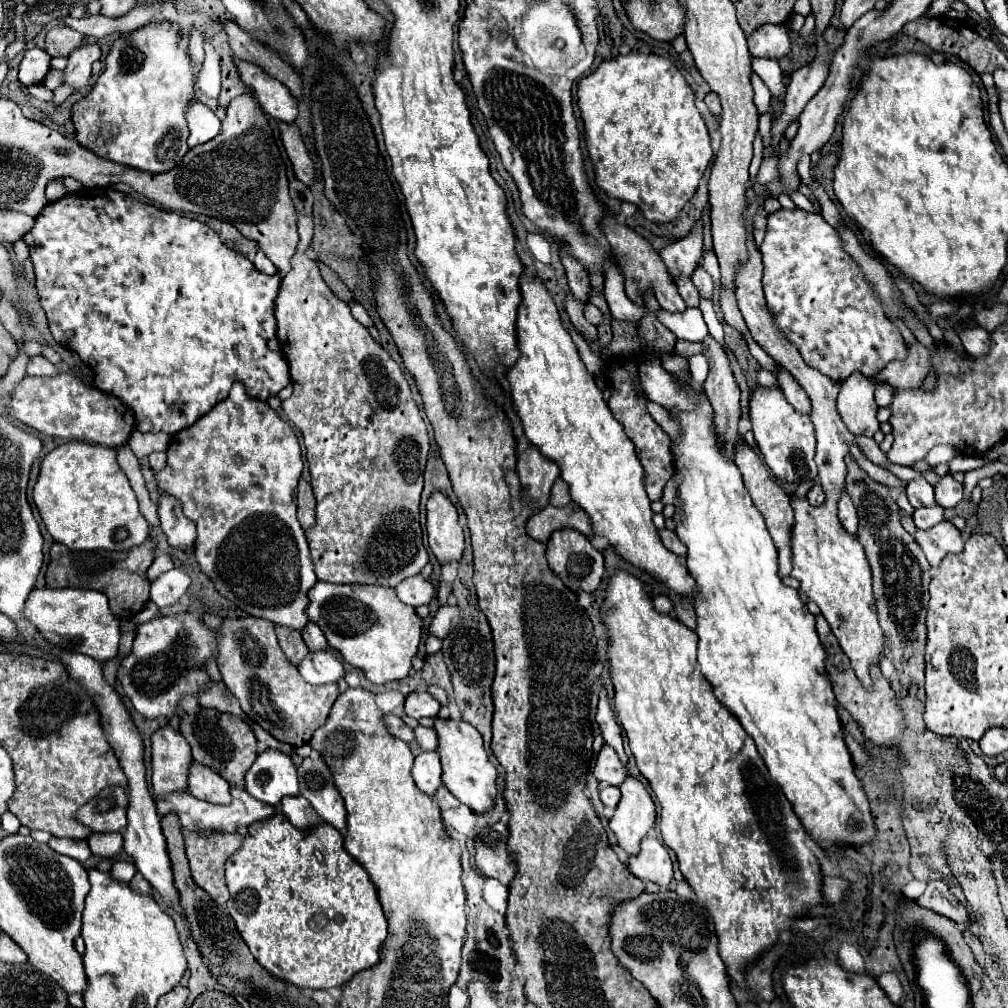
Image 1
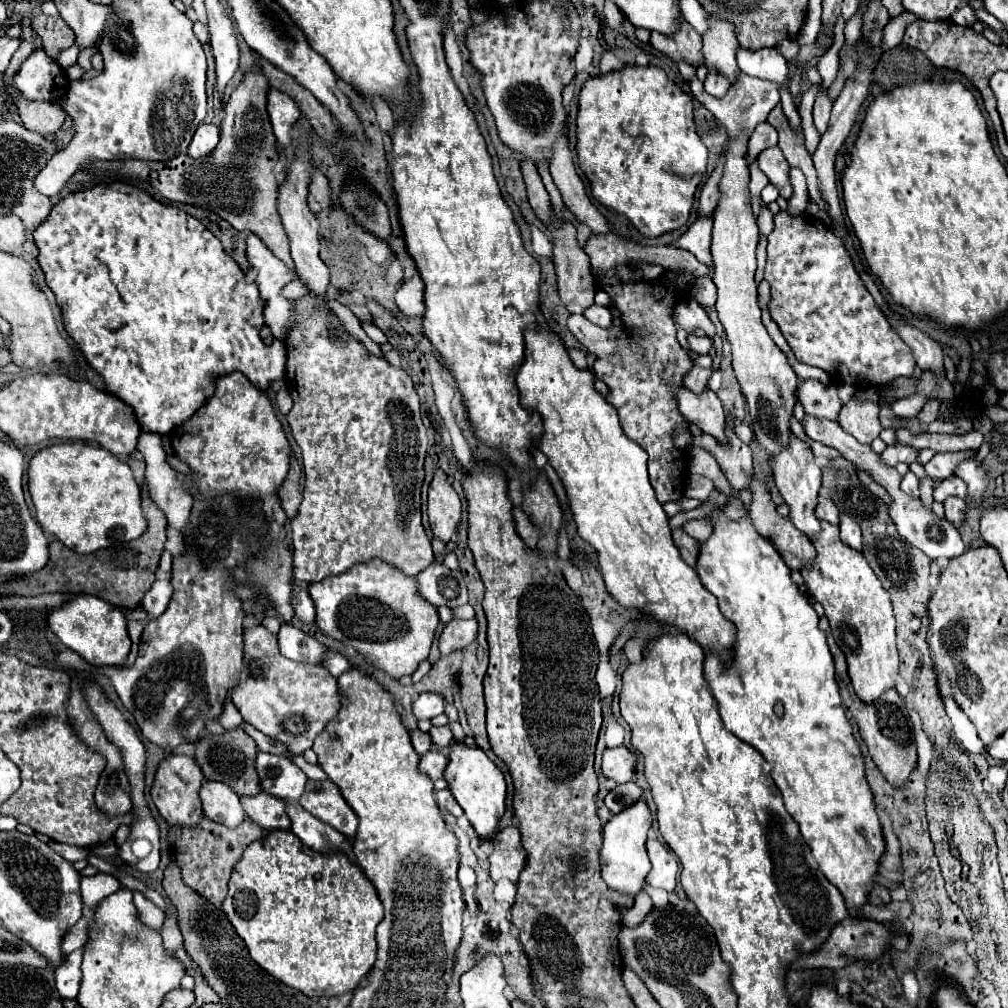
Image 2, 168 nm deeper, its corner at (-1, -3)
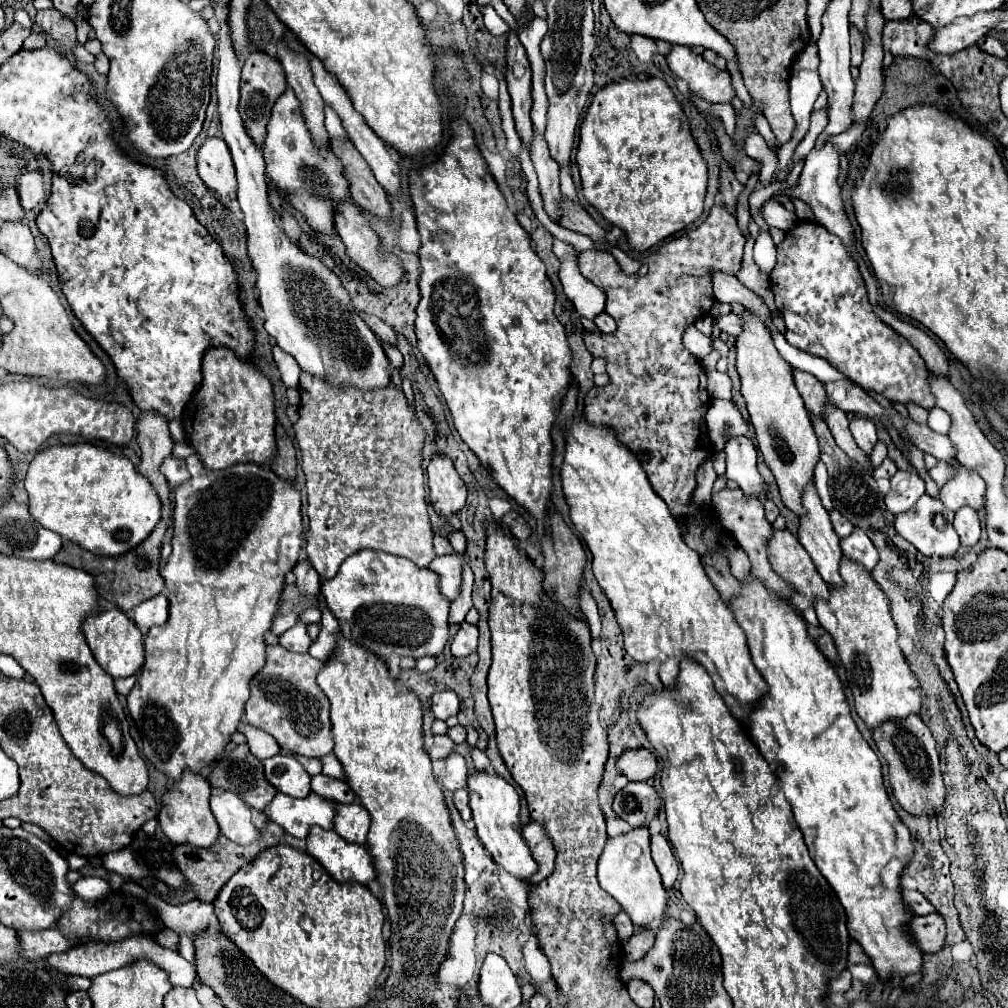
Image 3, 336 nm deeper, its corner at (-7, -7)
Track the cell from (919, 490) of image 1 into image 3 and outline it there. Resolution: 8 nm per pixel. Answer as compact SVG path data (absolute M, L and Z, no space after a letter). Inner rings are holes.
M896 471L896 475L890 479L890 485L892 487L884 497L884 503L888 511L894 515L908 511L926 491L924 481L918 475L908 471Z

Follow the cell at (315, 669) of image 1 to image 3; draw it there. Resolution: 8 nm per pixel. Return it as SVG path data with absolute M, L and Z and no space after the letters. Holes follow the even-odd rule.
M302 617L302 621L300 621L298 625L294 625L294 627L288 629L288 631L284 631L282 635L278 635L278 643L280 643L284 649L288 649L288 651L306 653L308 647L310 647L310 643L312 643L310 637L306 635L306 621L308 621L308 619Z

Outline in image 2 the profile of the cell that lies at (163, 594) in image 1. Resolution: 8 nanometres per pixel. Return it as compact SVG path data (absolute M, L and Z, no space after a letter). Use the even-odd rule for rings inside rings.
M156 581L150 591L142 599L142 607L148 611L150 617L158 617L166 611L172 597L172 583L170 581Z

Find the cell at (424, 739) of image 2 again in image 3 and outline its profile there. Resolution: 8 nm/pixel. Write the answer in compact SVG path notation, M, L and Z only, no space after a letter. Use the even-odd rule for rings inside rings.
M436 735L434 745L430 747L430 757L432 759L444 759L454 751L454 743L448 735Z

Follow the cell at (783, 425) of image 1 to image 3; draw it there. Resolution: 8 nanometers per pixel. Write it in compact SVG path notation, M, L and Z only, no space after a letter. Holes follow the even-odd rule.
M814 483L806 487L802 505L808 511L808 515L804 519L800 519L798 539L800 539L802 547L808 551L820 577L828 585L844 585L844 581L838 573L840 559L842 559L840 537L834 533L830 515L822 507Z

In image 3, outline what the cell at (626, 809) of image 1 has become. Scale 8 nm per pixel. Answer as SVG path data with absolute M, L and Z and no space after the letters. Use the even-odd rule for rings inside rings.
M646 827L632 829L626 835L608 839L606 849L598 861L600 887L610 893L632 919L638 929L658 929L668 915L668 893L662 885L660 873L650 857L650 833Z

